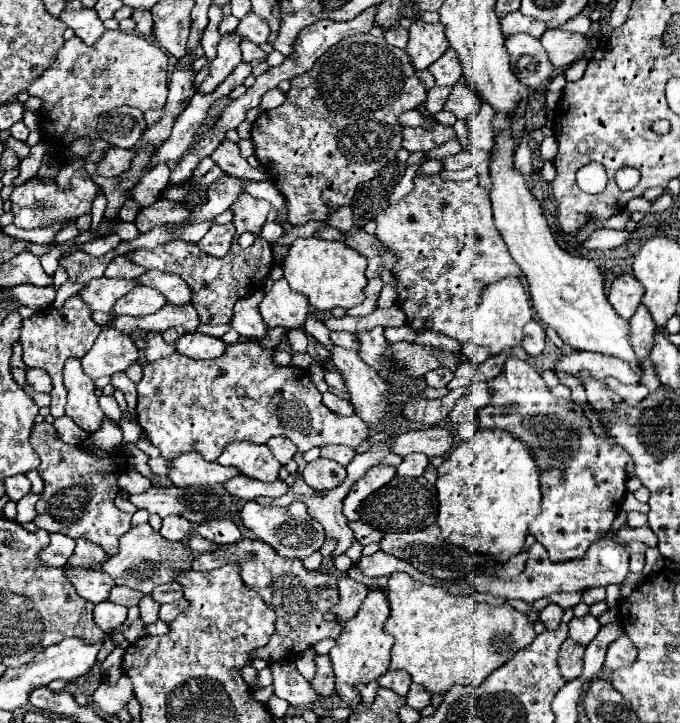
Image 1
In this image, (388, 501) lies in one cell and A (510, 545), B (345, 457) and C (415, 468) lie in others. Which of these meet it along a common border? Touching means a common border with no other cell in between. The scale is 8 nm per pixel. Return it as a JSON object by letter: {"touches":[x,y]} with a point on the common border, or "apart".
{"A":{"touches":[437,501]},"B":"apart","C":{"touches":[409,477]}}

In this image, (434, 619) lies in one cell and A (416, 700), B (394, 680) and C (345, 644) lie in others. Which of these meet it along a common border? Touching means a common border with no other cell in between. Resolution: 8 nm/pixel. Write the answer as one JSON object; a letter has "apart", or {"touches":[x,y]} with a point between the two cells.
{"A":{"touches":[422,686]},"B":{"touches":[404,670]},"C":{"touches":[385,632]}}

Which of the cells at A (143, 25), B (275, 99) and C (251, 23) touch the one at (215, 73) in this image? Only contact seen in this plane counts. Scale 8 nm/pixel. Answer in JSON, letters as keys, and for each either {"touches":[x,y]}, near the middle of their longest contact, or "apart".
{"A":"apart","B":"apart","C":{"touches":[239,35]}}

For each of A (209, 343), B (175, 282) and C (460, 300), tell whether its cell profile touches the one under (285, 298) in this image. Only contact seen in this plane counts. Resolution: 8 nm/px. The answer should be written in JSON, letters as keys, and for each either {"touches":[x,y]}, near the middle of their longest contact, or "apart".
{"A":"apart","B":"apart","C":"apart"}

